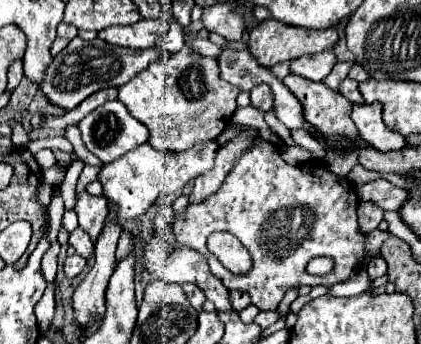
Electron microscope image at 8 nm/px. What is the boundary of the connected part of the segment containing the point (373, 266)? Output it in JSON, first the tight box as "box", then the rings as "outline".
{"box":[368,257,386,279],"outline":[[[382,257],[372,259],[368,263],[368,277],[370,279],[376,279],[376,277],[382,277],[382,275],[386,275],[386,261]]]}

